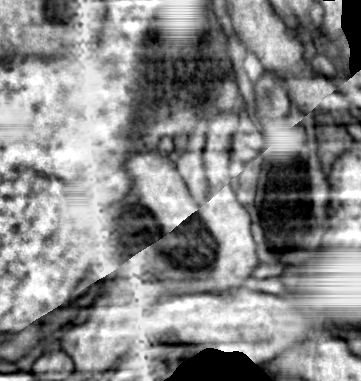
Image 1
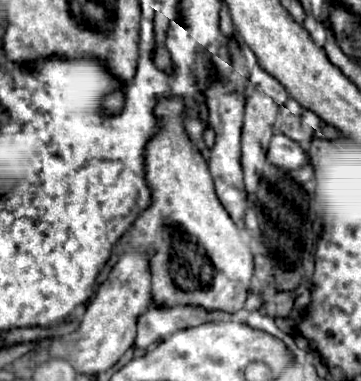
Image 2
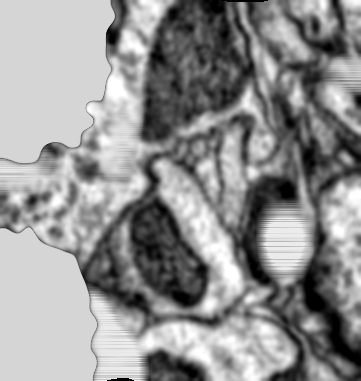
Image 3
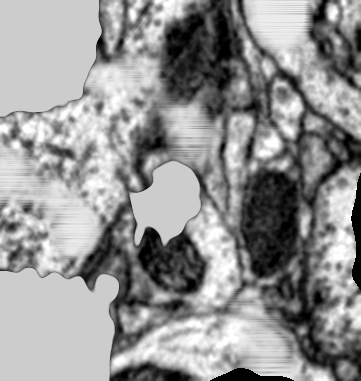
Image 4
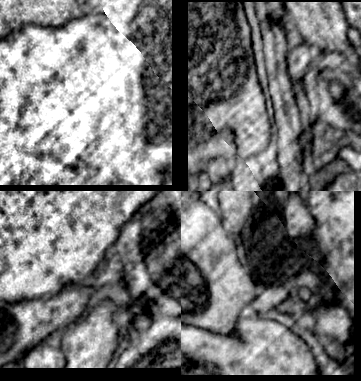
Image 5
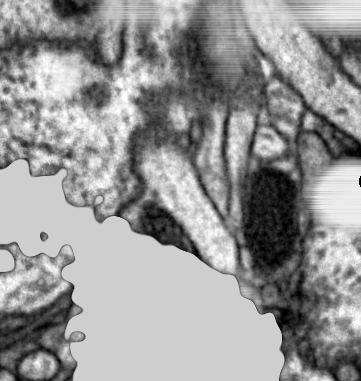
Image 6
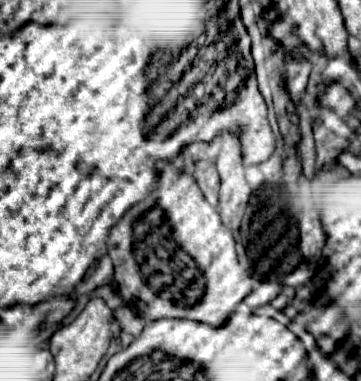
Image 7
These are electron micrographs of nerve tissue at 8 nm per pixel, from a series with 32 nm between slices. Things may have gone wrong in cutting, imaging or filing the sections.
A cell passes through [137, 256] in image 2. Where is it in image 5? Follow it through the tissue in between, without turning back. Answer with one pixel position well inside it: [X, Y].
[89, 346]

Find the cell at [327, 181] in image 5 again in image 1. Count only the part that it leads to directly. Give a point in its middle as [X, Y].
[333, 143]

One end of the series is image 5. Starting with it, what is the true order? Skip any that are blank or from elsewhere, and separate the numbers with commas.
5, 7, 3, 1, 4, 6, 2

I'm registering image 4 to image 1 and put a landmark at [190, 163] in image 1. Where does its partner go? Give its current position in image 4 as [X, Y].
[207, 164]

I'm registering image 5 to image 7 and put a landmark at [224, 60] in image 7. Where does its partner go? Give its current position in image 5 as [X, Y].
[221, 51]

